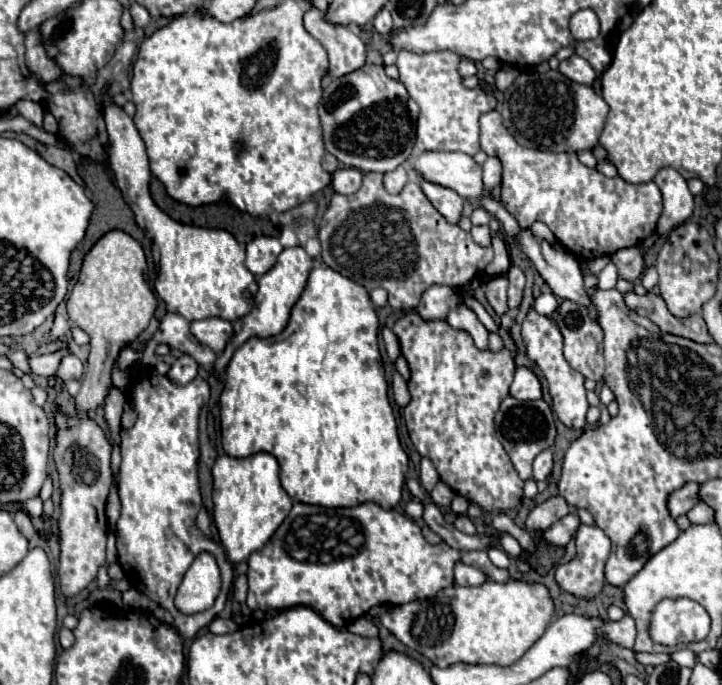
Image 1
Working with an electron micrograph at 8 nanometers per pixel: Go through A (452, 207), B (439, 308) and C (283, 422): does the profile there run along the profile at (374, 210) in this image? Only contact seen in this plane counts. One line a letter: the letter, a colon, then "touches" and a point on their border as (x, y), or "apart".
A: touches (433, 205)
B: touches (434, 285)
C: touches (344, 275)

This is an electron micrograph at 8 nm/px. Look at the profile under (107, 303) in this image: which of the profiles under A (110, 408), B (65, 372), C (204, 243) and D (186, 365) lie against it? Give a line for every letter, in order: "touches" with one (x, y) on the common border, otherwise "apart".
A: touches (106, 395)
B: touches (83, 374)
C: touches (154, 292)
D: apart

